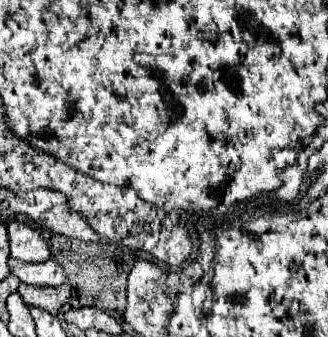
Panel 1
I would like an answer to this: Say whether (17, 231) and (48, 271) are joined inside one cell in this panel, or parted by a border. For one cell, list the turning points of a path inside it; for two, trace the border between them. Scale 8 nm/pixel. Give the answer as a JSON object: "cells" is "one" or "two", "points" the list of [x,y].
{"cells":"two","points":[[10,259],[21,260],[21,262],[24,263],[43,263],[47,260],[50,260],[52,257]]}

